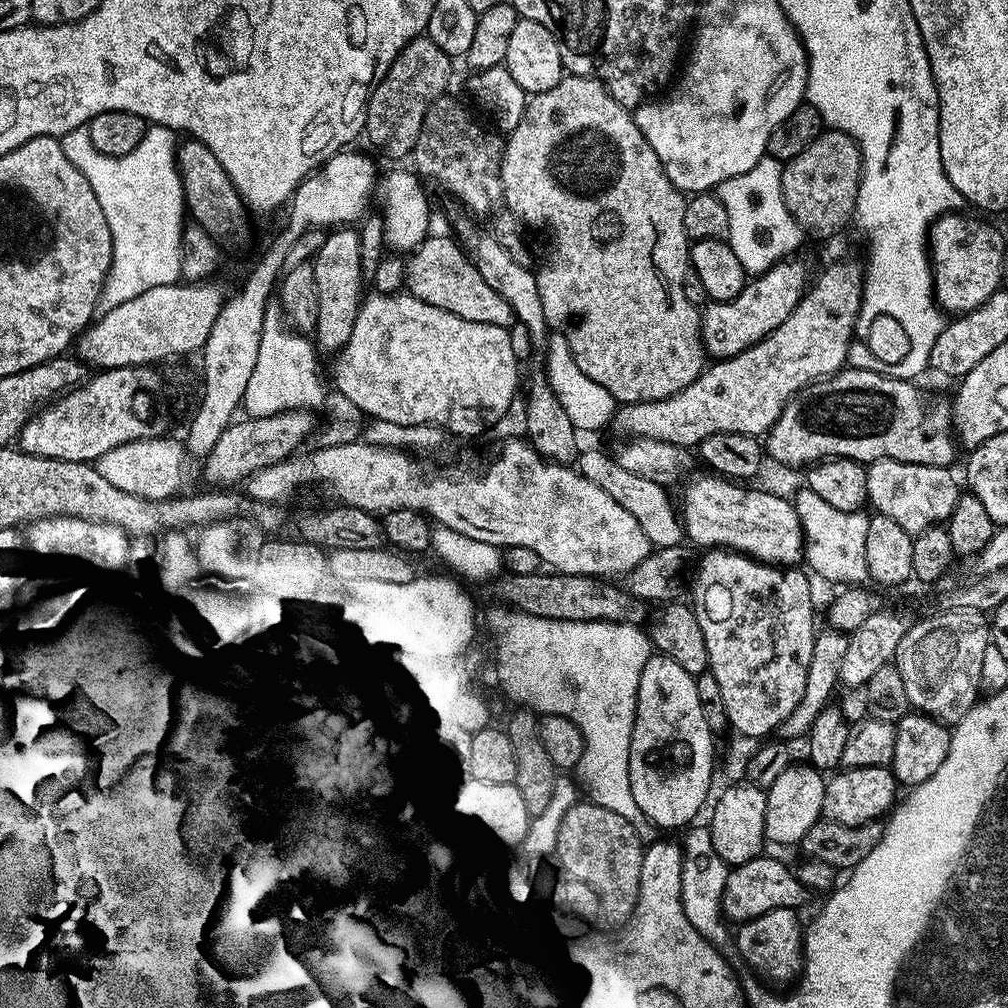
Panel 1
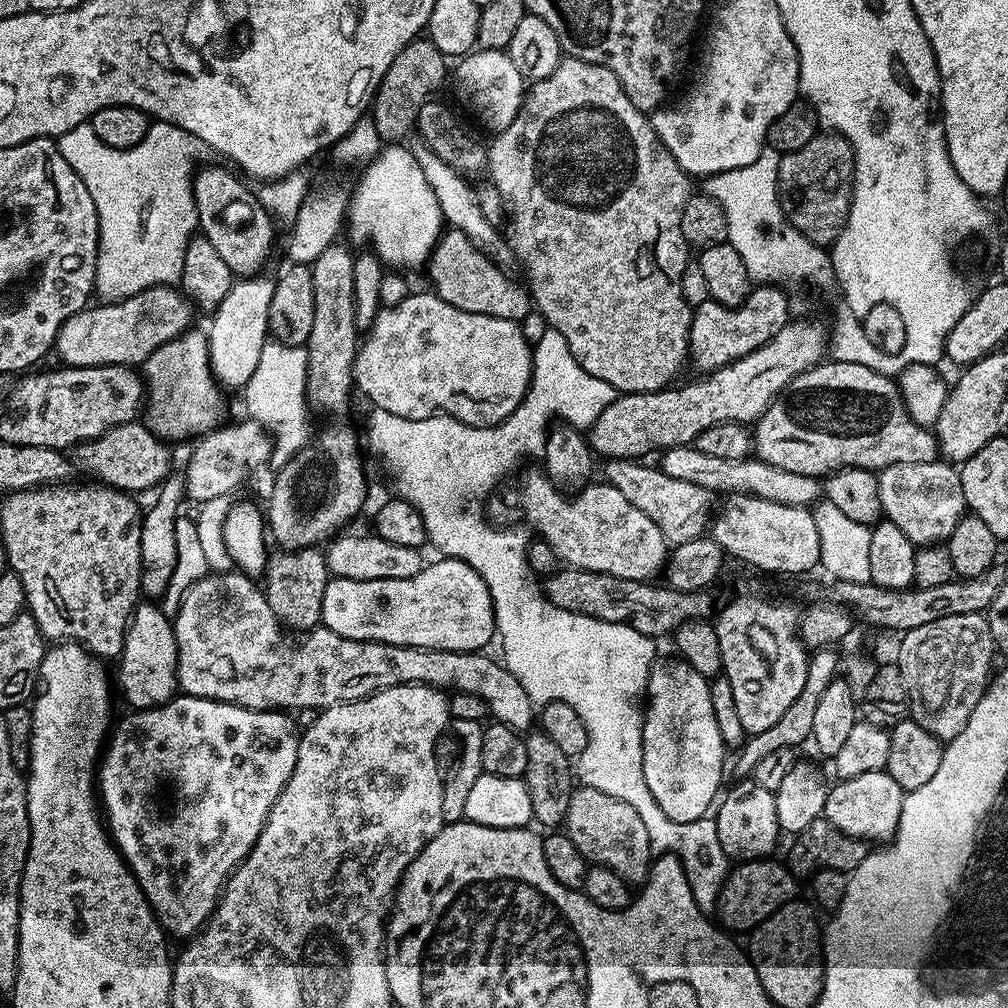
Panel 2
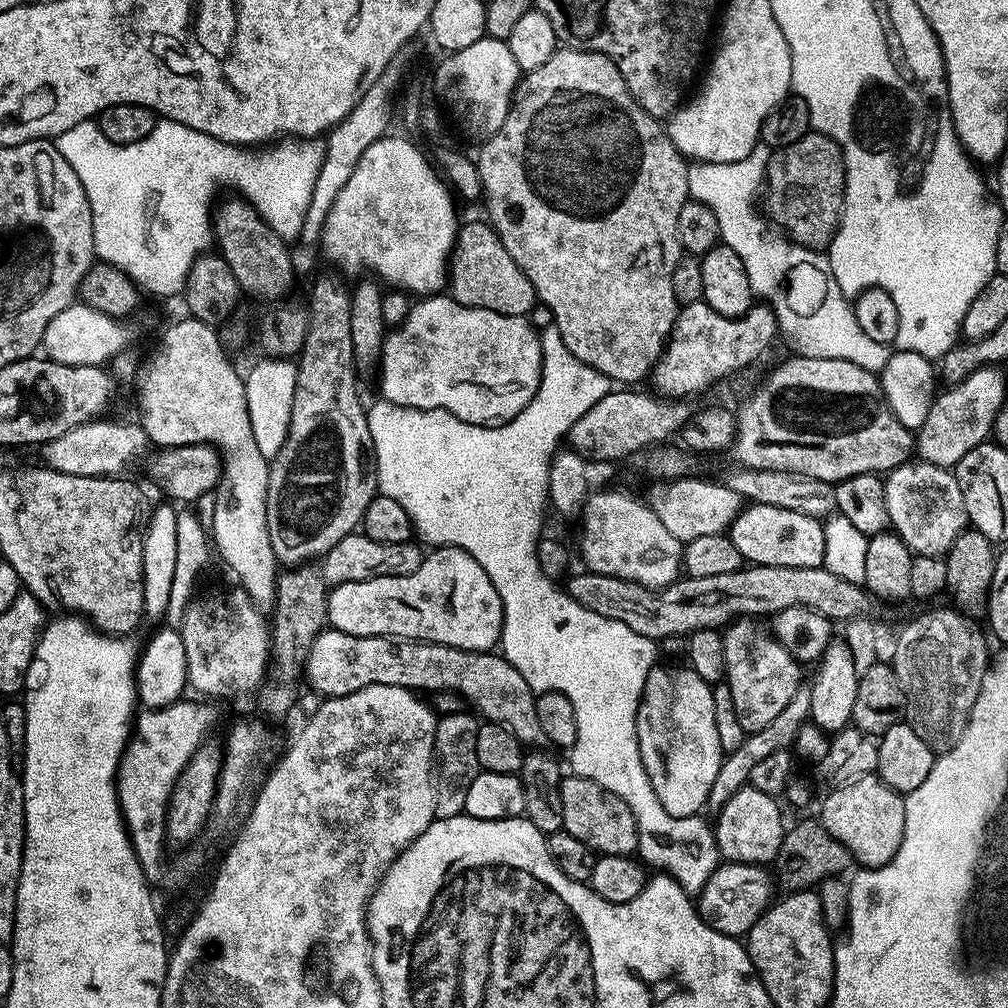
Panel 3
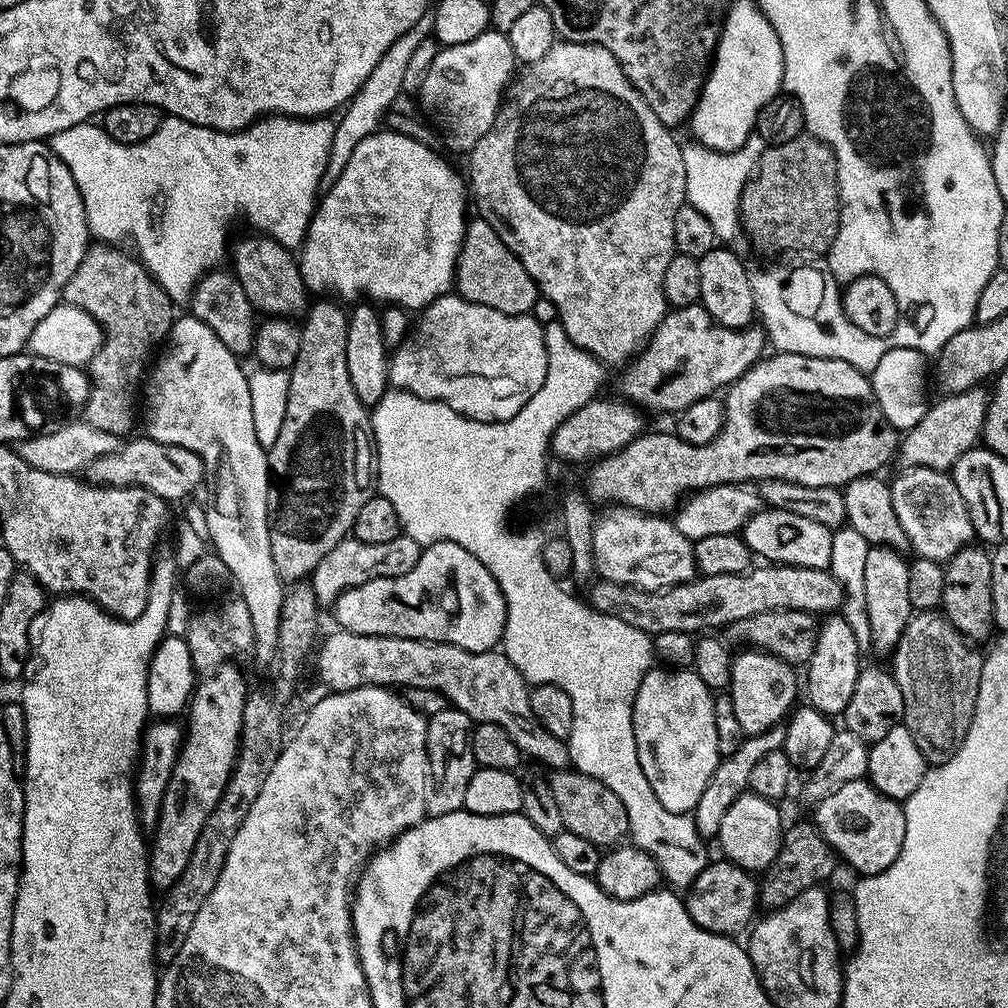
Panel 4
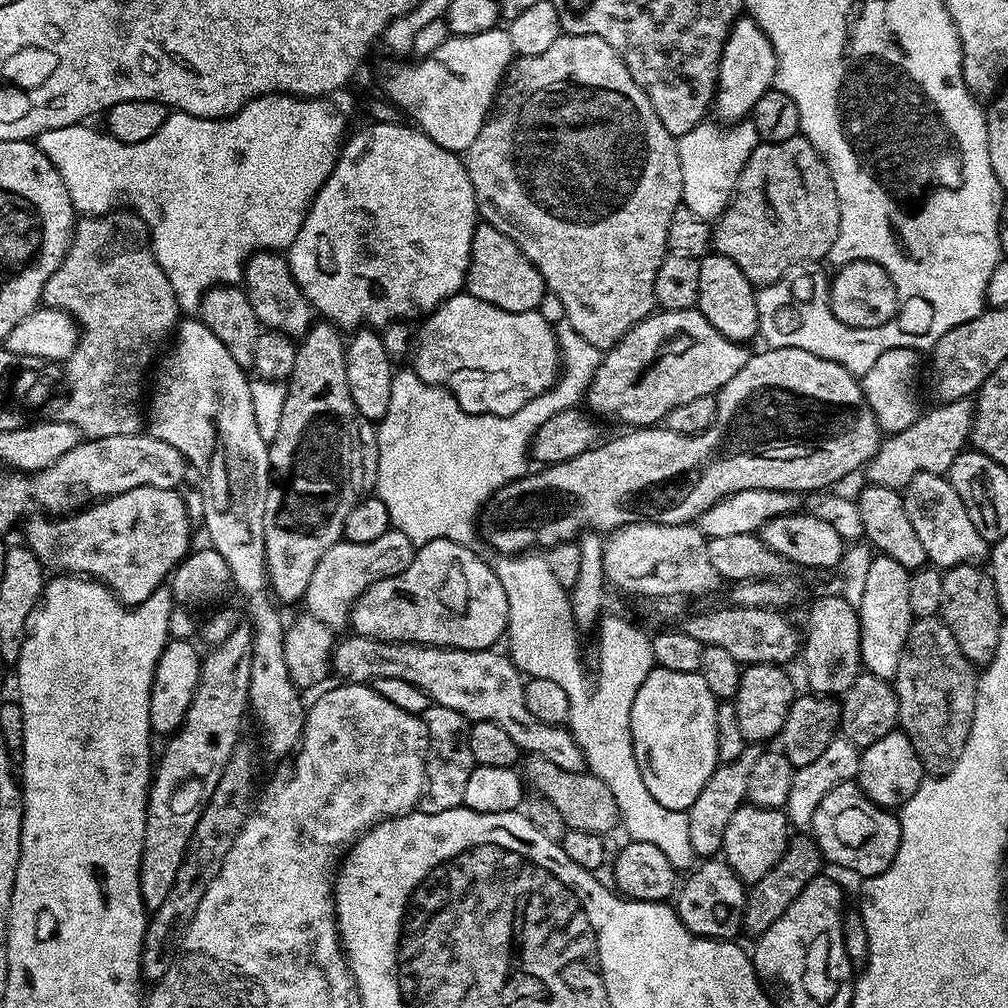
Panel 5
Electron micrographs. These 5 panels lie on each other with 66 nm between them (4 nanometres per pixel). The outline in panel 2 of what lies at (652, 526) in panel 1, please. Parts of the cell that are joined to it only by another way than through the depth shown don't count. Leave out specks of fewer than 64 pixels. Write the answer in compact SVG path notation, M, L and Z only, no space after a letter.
M609 460L603 466L603 479L620 490L631 506L642 510L658 526L669 545L690 542L690 538L705 535L714 516L714 493L710 489L672 478L659 467L647 468L644 462L636 460Z

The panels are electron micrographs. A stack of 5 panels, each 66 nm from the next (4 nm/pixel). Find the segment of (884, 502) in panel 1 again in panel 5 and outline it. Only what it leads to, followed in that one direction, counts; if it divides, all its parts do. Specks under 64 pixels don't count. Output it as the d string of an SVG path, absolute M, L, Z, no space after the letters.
M938 472L918 474L902 490L906 514L914 526L922 546L926 546L929 561L937 569L947 570L955 564L971 564L980 562L990 552L989 541L974 530L974 522L970 522L970 514L966 514L966 506L962 506L962 498L958 498L958 490L949 482L947 475Z

